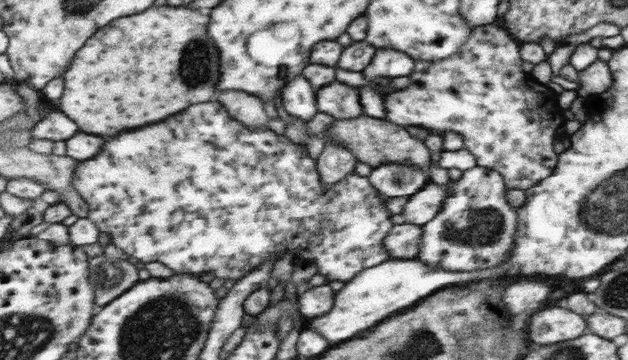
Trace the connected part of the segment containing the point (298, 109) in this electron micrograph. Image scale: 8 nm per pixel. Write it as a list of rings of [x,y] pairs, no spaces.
[[[302,75],[288,81],[288,85],[281,93],[285,111],[298,119],[304,119],[307,123],[312,121],[320,113],[317,104],[317,90]]]

